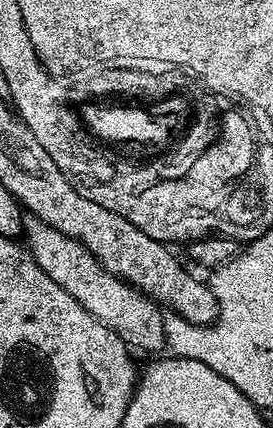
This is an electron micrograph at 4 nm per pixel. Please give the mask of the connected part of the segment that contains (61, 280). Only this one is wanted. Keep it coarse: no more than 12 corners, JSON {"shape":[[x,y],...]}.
{"shape":[[27,215],[40,270],[127,346],[163,351],[164,312],[79,240]]}

